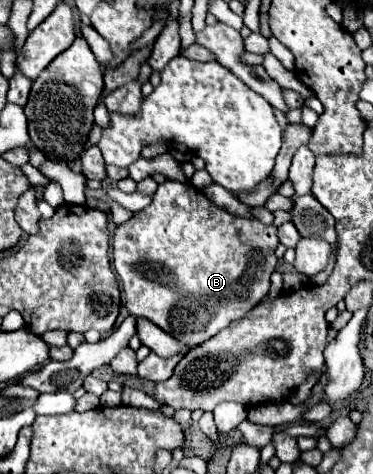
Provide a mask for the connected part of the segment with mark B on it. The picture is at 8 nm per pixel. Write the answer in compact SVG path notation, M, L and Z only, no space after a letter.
M165 181L157 187L149 207L137 211L129 221L115 229L115 271L123 283L125 307L135 317L151 319L165 333L173 335L185 345L177 355L161 359L157 355L147 355L137 373L153 383L171 377L171 371L181 361L181 357L217 335L221 329L229 327L233 321L243 319L261 299L267 297L271 287L271 273L275 271L277 257L275 249L279 245L277 227L263 225L261 221L237 217L223 207L213 207L213 203L189 183Z

